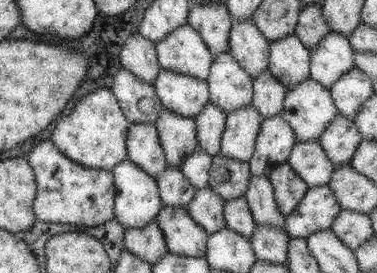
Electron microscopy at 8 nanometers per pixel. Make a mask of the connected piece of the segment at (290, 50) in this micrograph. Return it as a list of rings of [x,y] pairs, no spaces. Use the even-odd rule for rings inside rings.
[[[294,33],[270,43],[269,71],[285,88],[309,78],[310,63],[311,50]]]

